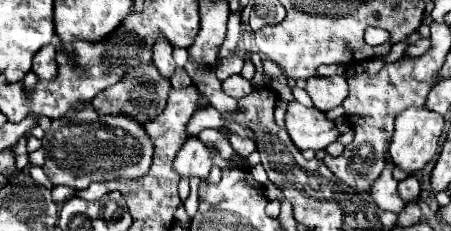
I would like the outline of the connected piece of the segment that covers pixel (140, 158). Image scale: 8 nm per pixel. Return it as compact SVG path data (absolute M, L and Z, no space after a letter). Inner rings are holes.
M86 102L84 108L72 108L68 116L52 120L52 126L44 132L42 148L46 150L42 168L48 180L54 186L66 184L74 190L84 190L92 182L104 180L140 180L148 174L154 154L154 144L140 122L126 114L100 116L92 102Z

